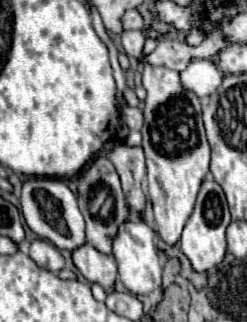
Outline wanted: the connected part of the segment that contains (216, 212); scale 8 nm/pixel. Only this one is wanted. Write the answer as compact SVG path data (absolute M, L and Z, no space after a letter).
M209 175L201 183L201 189L199 189L199 195L197 195L197 201L195 201L195 209L193 209L189 221L185 223L185 229L183 229L183 235L181 235L181 241L179 241L183 253L191 259L191 263L197 271L207 271L207 269L211 269L211 267L215 267L223 261L225 249L227 249L225 229L227 229L229 223L231 223L231 215L229 215L229 205L225 201L223 189Z

